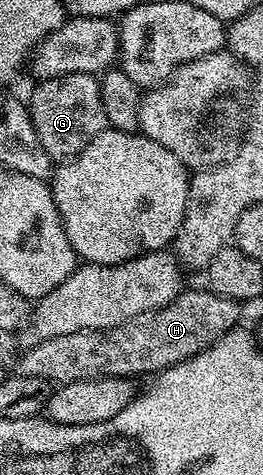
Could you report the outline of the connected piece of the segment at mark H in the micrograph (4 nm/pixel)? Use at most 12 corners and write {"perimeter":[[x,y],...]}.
{"perimeter":[[184,289],[146,318],[30,345],[20,376],[138,378],[192,359],[240,303]]}

